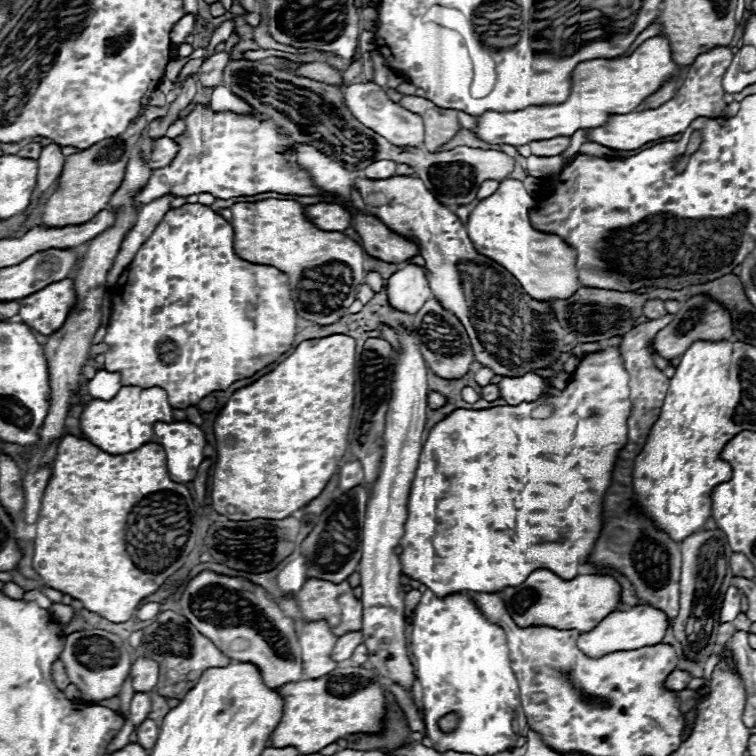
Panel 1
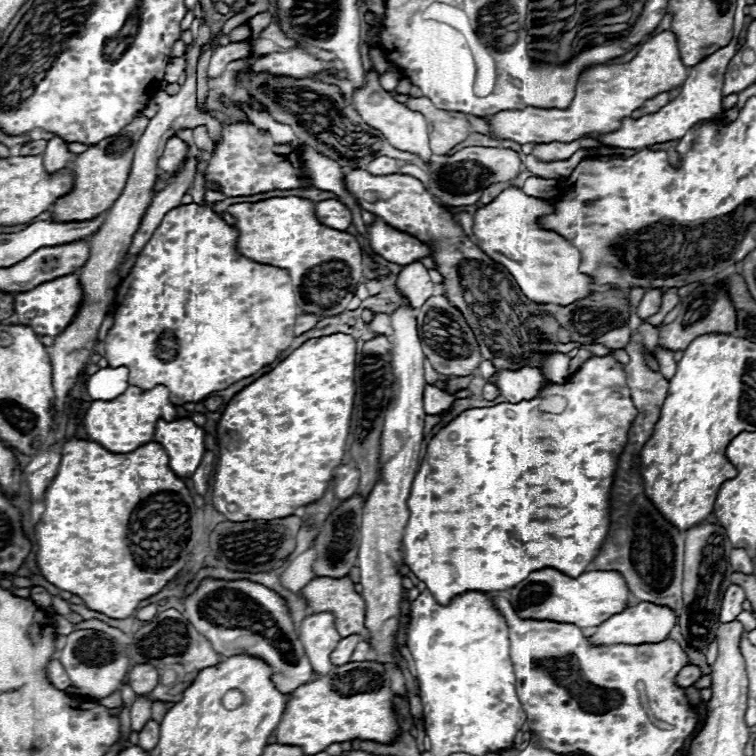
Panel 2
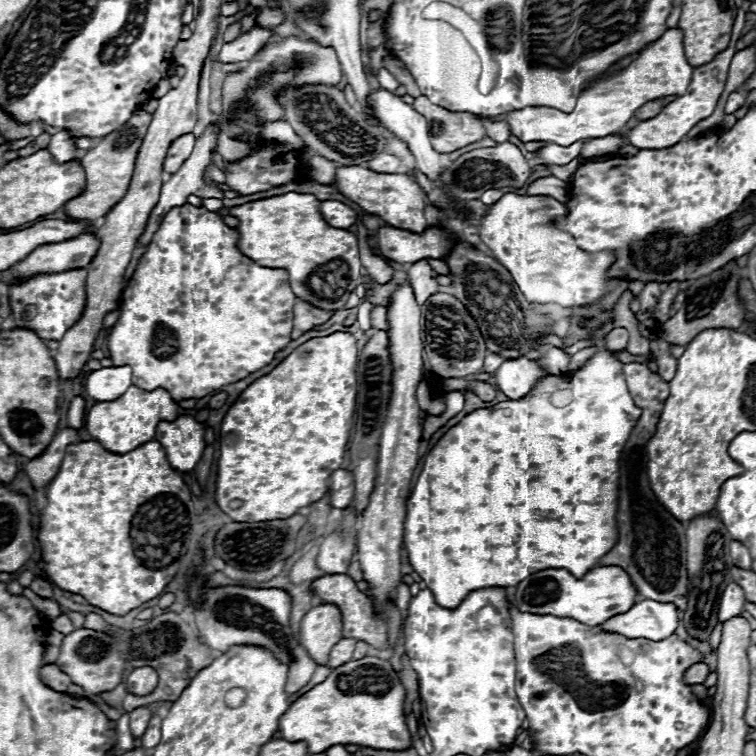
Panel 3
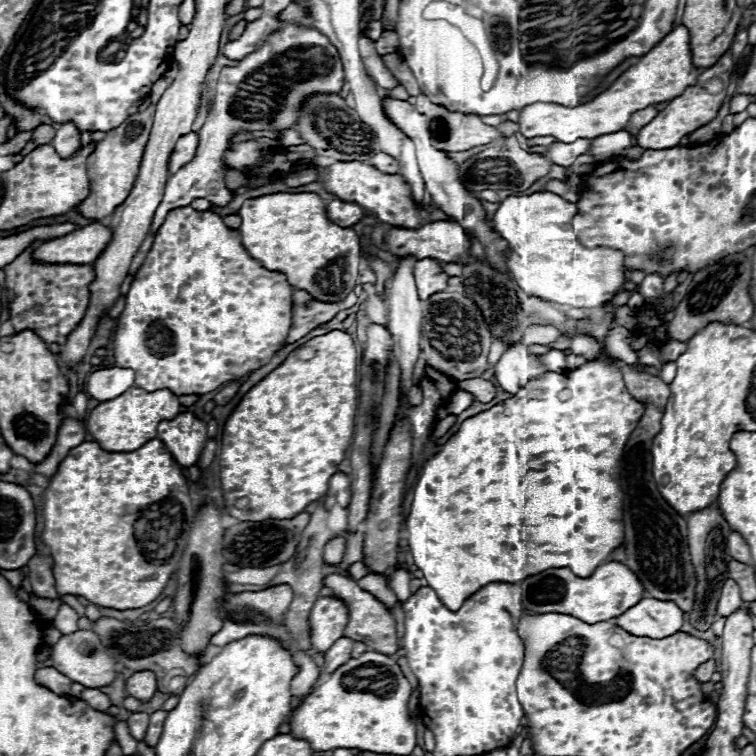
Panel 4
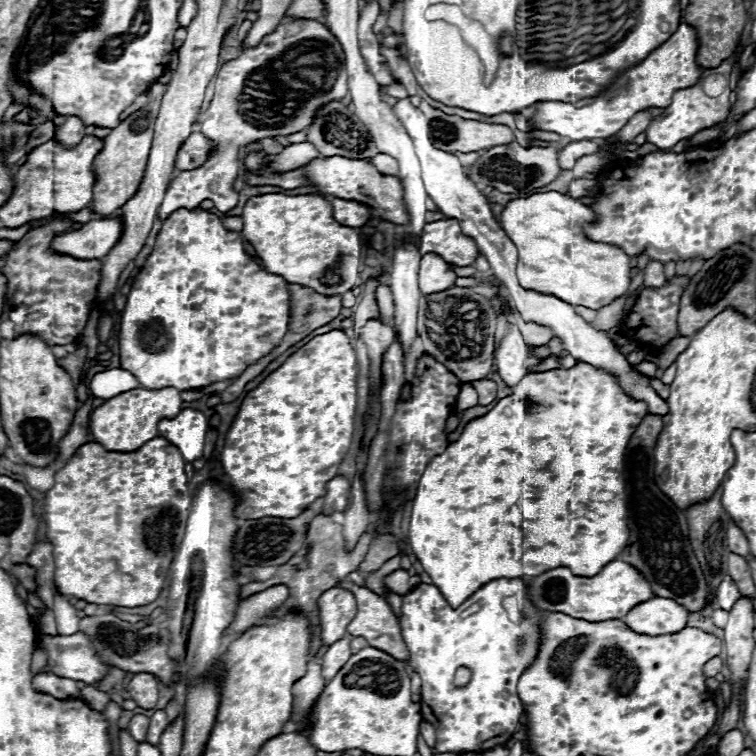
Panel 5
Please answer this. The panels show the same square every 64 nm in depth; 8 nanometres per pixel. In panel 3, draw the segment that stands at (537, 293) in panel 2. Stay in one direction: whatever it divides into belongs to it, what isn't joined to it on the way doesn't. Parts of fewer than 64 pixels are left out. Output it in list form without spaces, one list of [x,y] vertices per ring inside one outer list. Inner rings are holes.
[[[504,194],[496,204],[490,206],[486,216],[482,218],[482,226],[480,226],[482,242],[494,252],[494,258],[504,268],[508,268],[508,272],[512,274],[514,282],[518,284],[520,292],[528,302],[540,302],[540,304],[556,302],[560,306],[586,306],[600,300],[606,294],[606,284],[612,280],[606,276],[606,272],[616,262],[616,254],[610,250],[596,252],[596,254],[588,254],[580,250],[574,238],[554,224],[556,218],[564,218],[564,216],[568,216],[568,206],[558,202],[552,196]]]

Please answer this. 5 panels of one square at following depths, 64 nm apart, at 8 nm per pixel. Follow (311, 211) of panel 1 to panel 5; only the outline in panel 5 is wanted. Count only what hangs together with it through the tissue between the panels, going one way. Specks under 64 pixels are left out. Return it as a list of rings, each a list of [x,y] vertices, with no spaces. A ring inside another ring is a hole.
[[[332,200],[334,216],[340,224],[352,226],[352,228],[362,228],[368,220],[372,220],[372,208],[366,204],[360,204],[356,200]]]

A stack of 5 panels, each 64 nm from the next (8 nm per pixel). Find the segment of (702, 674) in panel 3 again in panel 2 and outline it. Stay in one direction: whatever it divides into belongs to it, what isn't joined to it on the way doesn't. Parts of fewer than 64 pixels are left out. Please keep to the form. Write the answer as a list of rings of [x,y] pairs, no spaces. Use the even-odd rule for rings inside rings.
[[[686,666],[686,668],[682,668],[682,670],[678,672],[676,684],[682,686],[682,688],[688,688],[688,686],[692,686],[696,680],[700,680],[700,678],[702,678],[702,670],[700,670],[698,666]]]

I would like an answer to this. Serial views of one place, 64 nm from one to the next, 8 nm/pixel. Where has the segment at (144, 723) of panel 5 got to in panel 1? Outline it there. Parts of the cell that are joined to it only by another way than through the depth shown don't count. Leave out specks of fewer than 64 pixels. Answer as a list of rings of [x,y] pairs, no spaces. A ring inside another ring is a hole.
[[[136,692],[130,702],[130,720],[134,726],[140,726],[150,714],[150,694],[148,692]]]

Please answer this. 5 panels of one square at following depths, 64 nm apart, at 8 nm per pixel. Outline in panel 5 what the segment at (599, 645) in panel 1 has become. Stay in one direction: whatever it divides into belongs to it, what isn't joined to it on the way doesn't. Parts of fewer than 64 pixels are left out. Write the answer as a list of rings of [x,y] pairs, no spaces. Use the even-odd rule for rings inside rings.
[[[652,598],[644,604],[632,608],[628,616],[622,620],[634,630],[644,632],[648,636],[658,634],[674,634],[680,632],[688,622],[690,612],[672,598]]]

